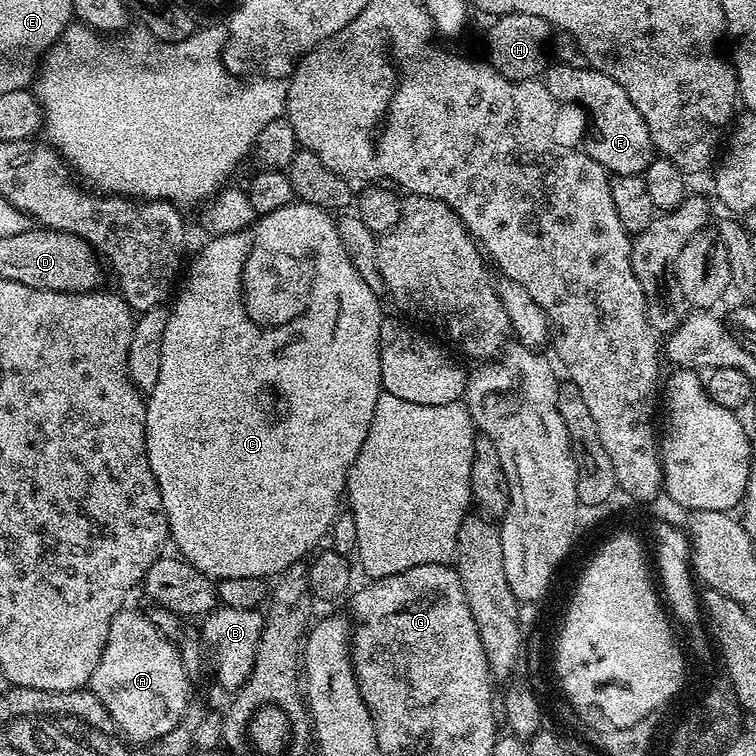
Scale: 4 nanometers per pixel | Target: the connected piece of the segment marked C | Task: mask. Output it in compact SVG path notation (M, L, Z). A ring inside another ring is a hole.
M293 202L282 206L282 210L259 217L246 230L211 237L207 241L209 244L193 258L184 289L180 297L178 292L176 305L171 305L168 313L158 382L154 382L154 390L146 396L146 454L160 487L170 540L173 545L176 543L175 551L216 582L226 578L275 578L292 563L303 561L311 548L321 547L320 539L327 534L340 508L340 500L342 504L348 486L348 471L354 458L358 458L358 450L362 450L362 442L374 418L374 406L378 406L382 391L379 372L381 297L358 274L332 216L331 211L313 204ZM211 308L220 327L217 336L208 336L208 311Z

